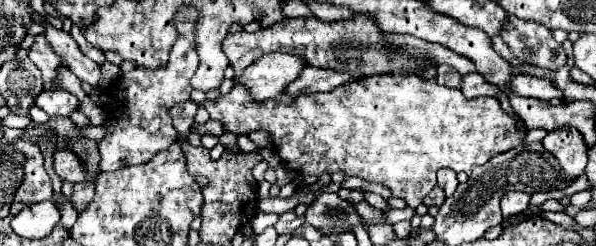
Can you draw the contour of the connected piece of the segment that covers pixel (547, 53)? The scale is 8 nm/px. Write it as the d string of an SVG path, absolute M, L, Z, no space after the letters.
M507 16L507 26L501 32L501 38L519 60L531 62L533 66L557 70L567 62L565 50L553 40L551 30L541 24Z

